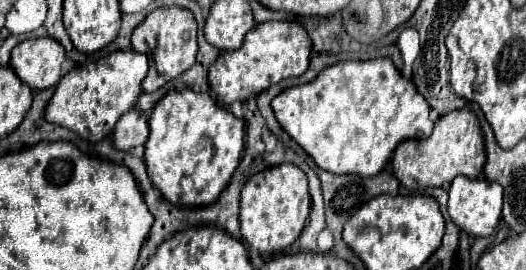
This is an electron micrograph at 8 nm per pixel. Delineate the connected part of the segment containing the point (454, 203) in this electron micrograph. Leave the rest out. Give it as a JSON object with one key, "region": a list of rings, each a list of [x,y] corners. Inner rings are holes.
{"region":[[[464,175],[456,177],[448,191],[448,213],[452,221],[472,237],[488,237],[496,229],[502,213],[502,189],[486,179],[468,179]]]}

